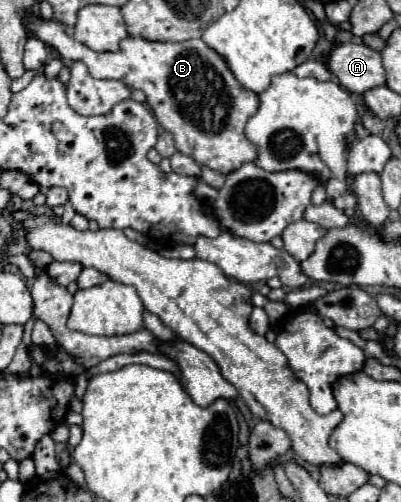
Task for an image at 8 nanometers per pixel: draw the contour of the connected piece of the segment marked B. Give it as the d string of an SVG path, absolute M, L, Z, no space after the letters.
M28 16L26 26L44 44L54 46L64 60L82 60L94 78L122 80L124 84L142 90L158 124L168 130L160 134L156 142L160 156L170 158L178 148L178 152L192 156L200 166L208 166L222 174L230 174L238 168L238 164L254 160L256 148L244 136L244 126L258 110L258 94L240 86L224 58L200 38L184 42L158 42L128 36L122 40L120 52L94 52L70 38L54 20Z

